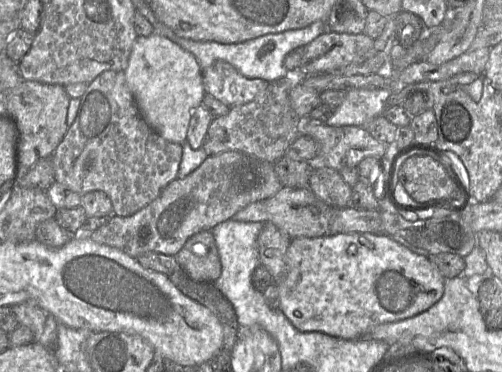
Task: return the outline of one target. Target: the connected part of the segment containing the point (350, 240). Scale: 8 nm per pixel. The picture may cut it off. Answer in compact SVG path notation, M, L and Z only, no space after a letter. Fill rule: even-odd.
M354 232L294 238L285 261L284 279L276 284L280 311L300 332L321 332L345 340L368 337L379 324L404 320L426 311L444 293L445 278L437 267L427 257L412 252L386 234Z

